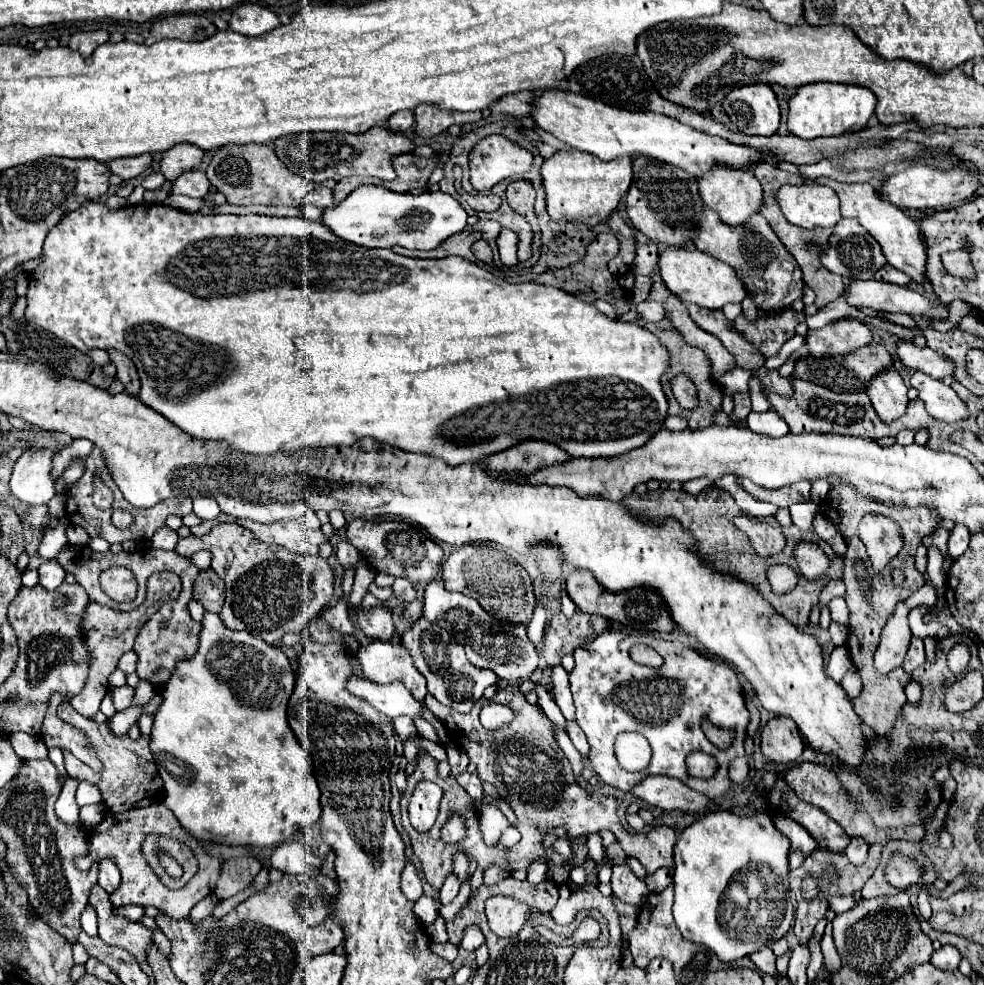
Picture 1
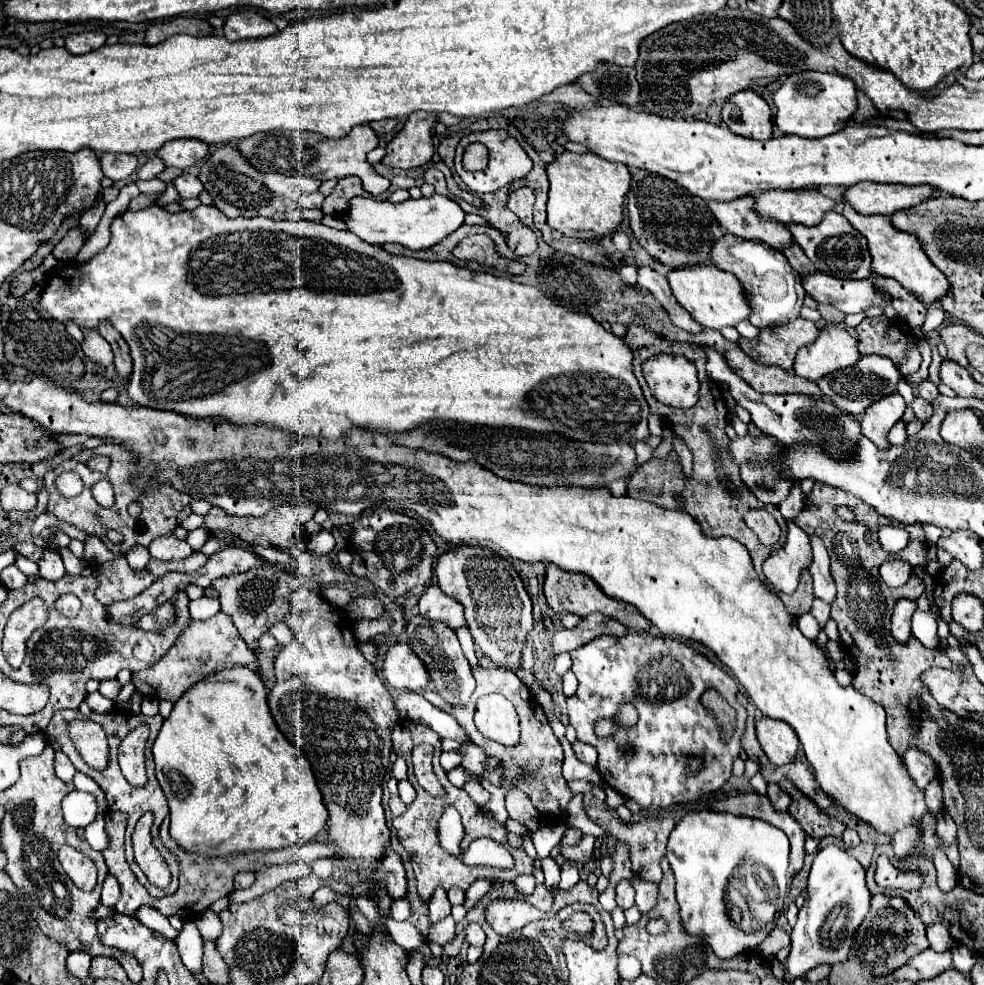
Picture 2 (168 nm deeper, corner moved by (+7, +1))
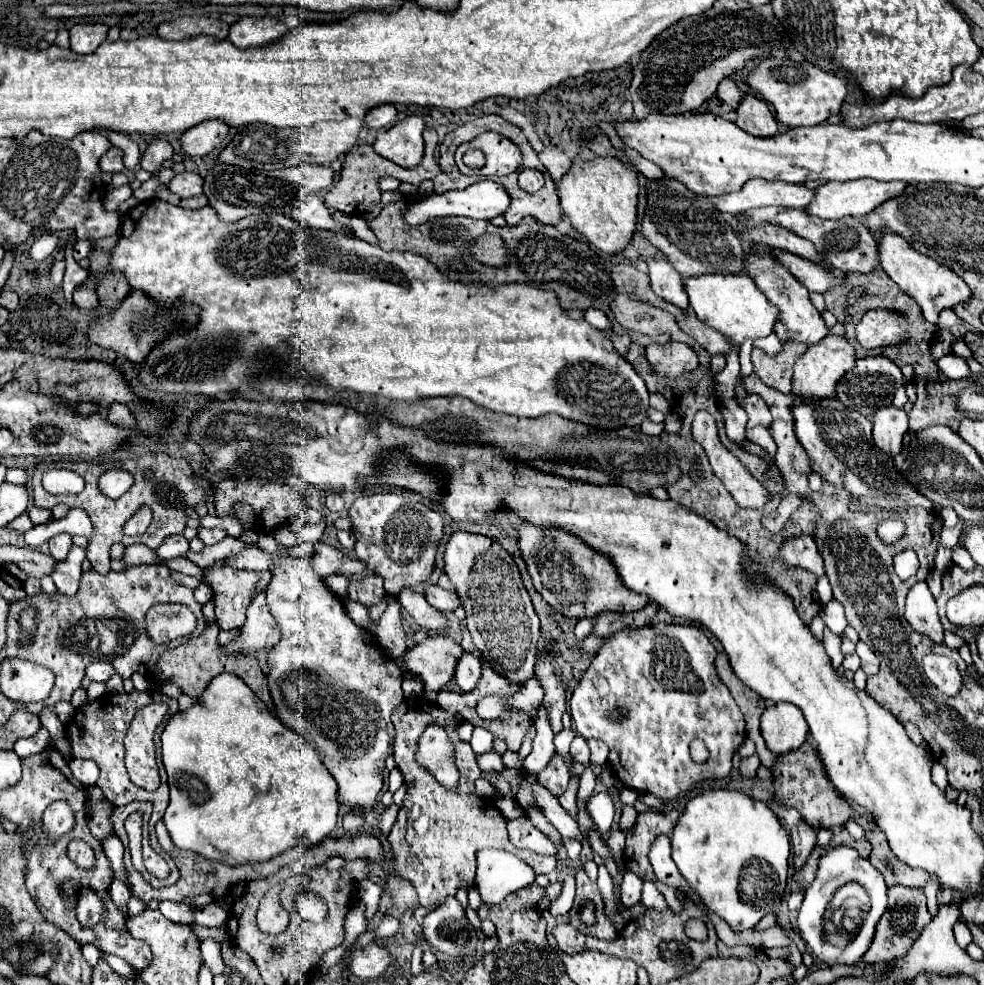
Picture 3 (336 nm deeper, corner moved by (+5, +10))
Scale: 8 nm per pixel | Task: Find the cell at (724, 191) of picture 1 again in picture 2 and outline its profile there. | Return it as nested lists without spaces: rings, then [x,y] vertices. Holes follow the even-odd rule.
[[[742,197],[728,203],[714,201],[710,203],[710,209],[726,233],[742,239],[760,239],[778,251],[786,249],[786,245],[790,245],[792,241],[792,233],[788,231],[788,227],[774,219],[754,215],[754,211],[750,209],[752,203],[754,197]]]

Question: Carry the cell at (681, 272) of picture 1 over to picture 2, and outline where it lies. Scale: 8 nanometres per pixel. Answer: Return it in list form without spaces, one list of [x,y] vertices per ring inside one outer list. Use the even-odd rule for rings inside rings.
[[[692,265],[670,271],[668,283],[678,303],[692,315],[694,321],[698,321],[706,329],[736,327],[740,321],[746,321],[750,317],[750,305],[746,301],[742,283],[732,273],[726,273],[714,265]]]

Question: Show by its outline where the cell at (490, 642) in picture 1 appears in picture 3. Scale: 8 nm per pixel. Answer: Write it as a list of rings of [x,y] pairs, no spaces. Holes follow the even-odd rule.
[[[428,584],[424,588],[424,596],[428,600],[428,604],[432,604],[434,608],[438,608],[440,612],[448,614],[454,612],[460,606],[460,598],[454,590],[444,590],[438,584]]]

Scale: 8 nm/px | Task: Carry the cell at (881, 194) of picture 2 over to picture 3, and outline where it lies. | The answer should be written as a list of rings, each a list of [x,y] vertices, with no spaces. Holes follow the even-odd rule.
[[[860,178],[860,180],[852,180],[852,182],[826,182],[816,188],[816,200],[812,200],[812,204],[806,210],[824,220],[826,218],[838,220],[844,216],[858,218],[858,216],[870,214],[874,208],[878,208],[886,200],[900,196],[906,190],[906,186],[908,184],[904,184],[904,182],[878,182],[878,180],[868,180],[868,178]]]

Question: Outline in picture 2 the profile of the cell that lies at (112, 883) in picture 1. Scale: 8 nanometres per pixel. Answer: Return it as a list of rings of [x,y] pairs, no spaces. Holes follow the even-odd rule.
[[[108,875],[102,885],[102,905],[116,905],[120,897],[120,885],[114,875]]]

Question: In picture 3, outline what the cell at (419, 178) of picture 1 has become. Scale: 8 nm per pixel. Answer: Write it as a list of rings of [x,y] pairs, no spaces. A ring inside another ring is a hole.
[[[360,144],[360,146],[354,146],[350,152],[346,152],[340,182],[334,184],[328,190],[328,194],[324,194],[324,204],[328,208],[334,208],[334,210],[342,212],[342,214],[350,214],[350,216],[354,214],[354,216],[358,216],[370,204],[374,204],[374,202],[380,200],[381,190],[378,182],[382,178],[392,176],[392,178],[398,178],[400,182],[410,182],[410,184],[418,186],[422,180],[434,178],[436,174],[440,174],[440,166],[436,164],[436,160],[422,160],[422,164],[418,164],[416,168],[400,168],[394,162],[388,162],[386,158],[380,158],[370,144]]]

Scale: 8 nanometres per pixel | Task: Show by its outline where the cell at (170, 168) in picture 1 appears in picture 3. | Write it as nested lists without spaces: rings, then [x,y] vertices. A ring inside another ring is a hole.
[[[218,120],[202,122],[180,136],[182,152],[188,156],[206,156],[210,154],[228,134],[228,126]]]

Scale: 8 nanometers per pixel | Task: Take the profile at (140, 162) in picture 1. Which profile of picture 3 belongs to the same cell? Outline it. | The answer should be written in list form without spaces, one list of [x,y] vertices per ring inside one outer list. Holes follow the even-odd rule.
[[[112,146],[102,158],[100,158],[100,168],[104,172],[122,172],[124,170],[124,162],[122,162],[122,150]]]

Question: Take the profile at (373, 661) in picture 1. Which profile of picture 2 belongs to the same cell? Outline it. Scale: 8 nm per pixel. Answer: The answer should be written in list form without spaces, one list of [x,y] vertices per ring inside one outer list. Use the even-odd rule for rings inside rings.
[[[396,643],[388,649],[382,665],[384,681],[404,691],[424,691],[430,683],[430,673],[420,657],[406,643]]]

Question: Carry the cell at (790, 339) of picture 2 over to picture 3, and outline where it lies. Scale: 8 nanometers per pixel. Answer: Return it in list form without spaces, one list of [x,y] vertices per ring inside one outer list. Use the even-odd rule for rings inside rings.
[[[786,346],[782,352],[768,356],[766,352],[752,348],[752,364],[754,374],[774,390],[780,390],[784,394],[792,392],[792,366],[798,358],[798,350]]]

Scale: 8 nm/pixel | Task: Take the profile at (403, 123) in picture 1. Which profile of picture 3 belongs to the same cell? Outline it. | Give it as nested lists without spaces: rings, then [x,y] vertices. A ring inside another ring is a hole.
[[[380,106],[380,108],[370,110],[370,112],[364,116],[364,122],[366,122],[366,126],[380,130],[380,128],[388,128],[390,124],[394,124],[396,114],[398,114],[398,112],[396,112],[394,106]]]

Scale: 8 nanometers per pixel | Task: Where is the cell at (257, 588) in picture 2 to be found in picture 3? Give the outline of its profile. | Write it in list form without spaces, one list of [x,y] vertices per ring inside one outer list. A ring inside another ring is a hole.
[[[208,572],[204,576],[214,590],[216,618],[222,630],[242,628],[246,608],[258,592],[266,592],[272,572]]]

